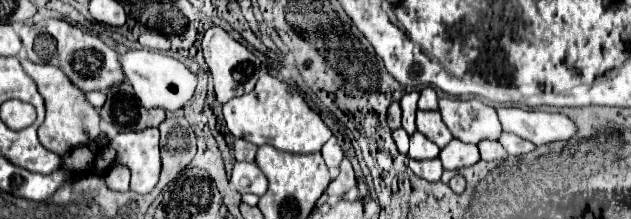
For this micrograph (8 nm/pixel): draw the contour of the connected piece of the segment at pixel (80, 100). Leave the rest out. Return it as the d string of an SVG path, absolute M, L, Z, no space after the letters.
M22 60L24 72L36 82L38 92L46 102L46 120L38 130L38 140L44 148L52 150L58 156L64 156L68 150L94 142L100 136L100 114L96 108L86 100L86 94L78 90L60 68L52 64L34 64L30 60Z

